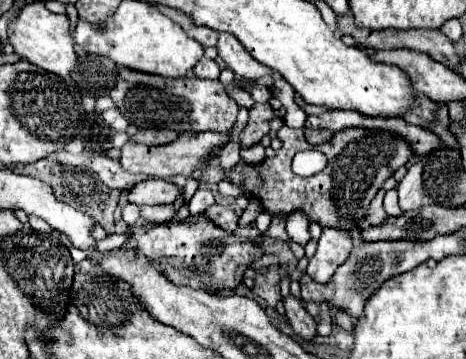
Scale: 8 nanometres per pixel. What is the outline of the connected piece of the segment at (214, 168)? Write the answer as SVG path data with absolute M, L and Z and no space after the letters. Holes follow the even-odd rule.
M282 126L278 130L278 140L282 142L282 148L272 158L264 158L260 164L250 164L246 160L240 160L228 172L222 170L218 156L204 158L204 162L200 164L200 170L204 170L204 174L198 178L198 182L218 184L220 180L228 180L234 186L242 186L246 194L256 196L270 216L288 216L294 212L304 212L310 222L316 222L322 228L332 226L338 230L348 230L352 236L358 236L360 232L368 230L370 224L350 224L350 214L356 220L364 218L382 182L390 178L412 156L410 146L402 138L390 132L374 132L364 128L346 128L336 132L328 140L328 144L310 146L304 140L302 130ZM308 148L326 154L328 164L322 172L302 178L290 170L290 162L296 152Z

